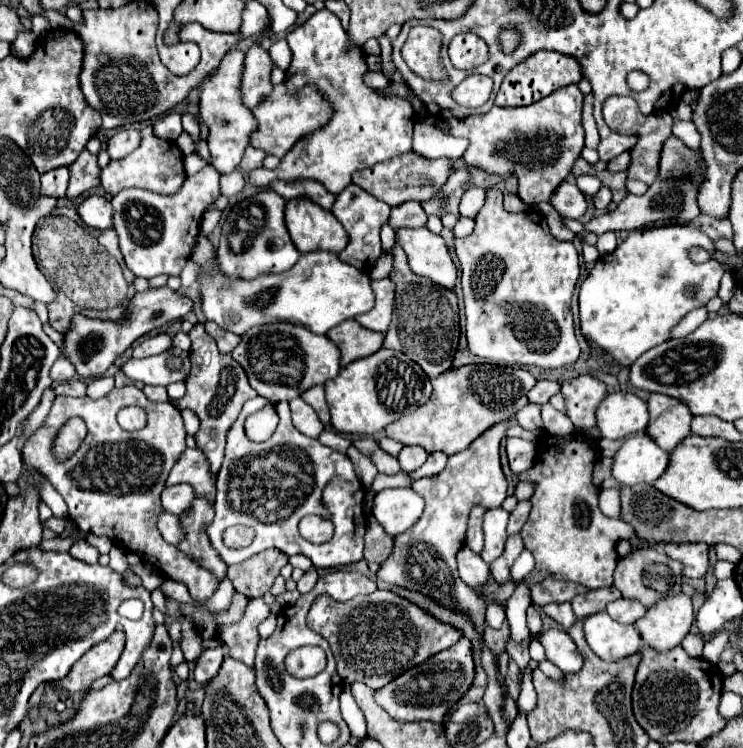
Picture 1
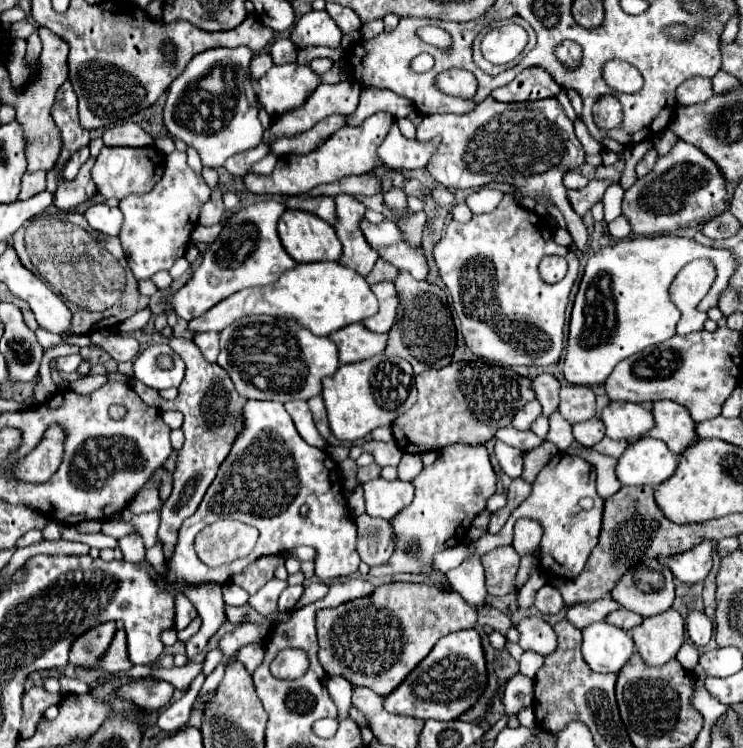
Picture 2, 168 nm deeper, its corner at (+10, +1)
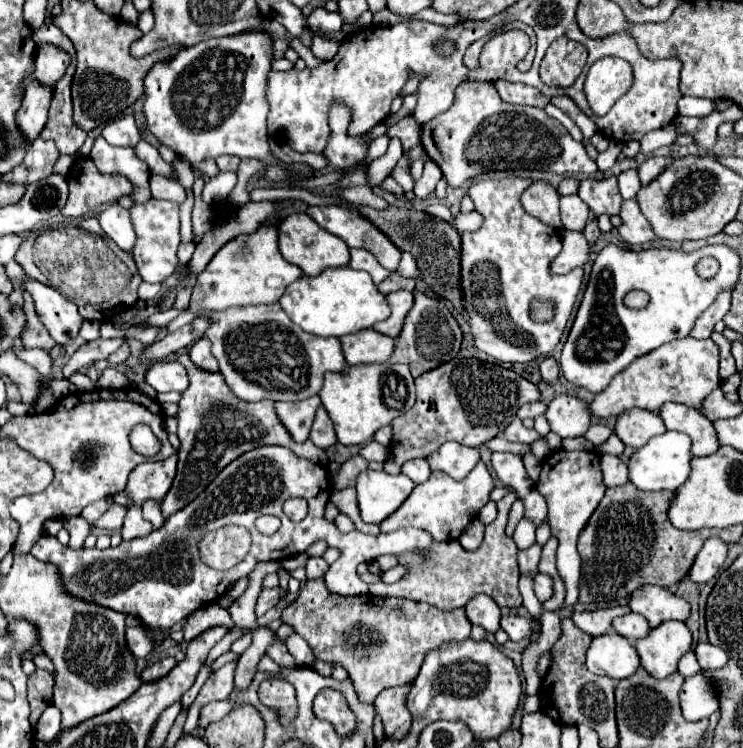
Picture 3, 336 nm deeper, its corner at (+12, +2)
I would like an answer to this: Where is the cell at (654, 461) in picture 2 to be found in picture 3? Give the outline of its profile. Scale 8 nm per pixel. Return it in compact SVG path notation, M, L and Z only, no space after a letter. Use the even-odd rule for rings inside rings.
M664 432L654 436L646 446L634 450L628 460L628 478L640 490L676 490L690 474L690 438L680 432Z

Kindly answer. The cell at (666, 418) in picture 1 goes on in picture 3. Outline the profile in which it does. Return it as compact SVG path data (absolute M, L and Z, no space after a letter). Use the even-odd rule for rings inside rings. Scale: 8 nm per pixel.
M666 402L660 408L660 418L664 420L666 430L676 430L692 438L694 456L708 456L718 450L720 444L716 440L716 432L710 420L704 414L696 412L696 408L688 408L676 402Z

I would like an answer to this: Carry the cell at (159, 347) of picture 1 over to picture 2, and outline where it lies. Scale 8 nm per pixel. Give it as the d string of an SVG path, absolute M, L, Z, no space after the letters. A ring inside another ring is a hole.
M98 331L90 335L92 343L102 347L112 359L116 359L118 363L120 361L132 361L136 355L138 355L138 341L130 335L118 335L118 333L112 333L108 337L100 335Z

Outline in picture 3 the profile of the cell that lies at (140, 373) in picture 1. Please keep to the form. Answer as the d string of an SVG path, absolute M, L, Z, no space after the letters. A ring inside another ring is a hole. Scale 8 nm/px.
M160 360L146 370L146 382L156 392L170 392L170 390L182 392L188 386L188 376L186 370L176 360Z

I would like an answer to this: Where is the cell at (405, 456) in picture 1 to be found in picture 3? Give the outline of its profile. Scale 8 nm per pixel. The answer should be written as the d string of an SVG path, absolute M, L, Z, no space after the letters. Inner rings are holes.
M418 458L418 460L408 460L404 462L402 466L402 474L406 474L414 484L420 484L420 482L426 482L428 476L430 476L430 466L424 458Z

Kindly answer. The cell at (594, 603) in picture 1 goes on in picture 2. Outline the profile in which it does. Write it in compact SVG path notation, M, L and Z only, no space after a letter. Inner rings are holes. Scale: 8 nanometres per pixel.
M604 597L604 599L598 599L594 603L578 603L578 605L572 605L568 609L568 619L572 625L576 625L578 629L584 629L586 625L592 625L596 621L604 621L608 617L608 613L620 609L622 605L618 605L612 597Z

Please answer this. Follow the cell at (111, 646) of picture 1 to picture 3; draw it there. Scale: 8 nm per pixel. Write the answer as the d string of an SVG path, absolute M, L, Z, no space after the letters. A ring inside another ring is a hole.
M128 616L126 620L126 644L130 654L136 660L146 658L146 654L152 652L152 646L148 644L148 638L144 636L144 632L140 632L140 622L134 616Z

